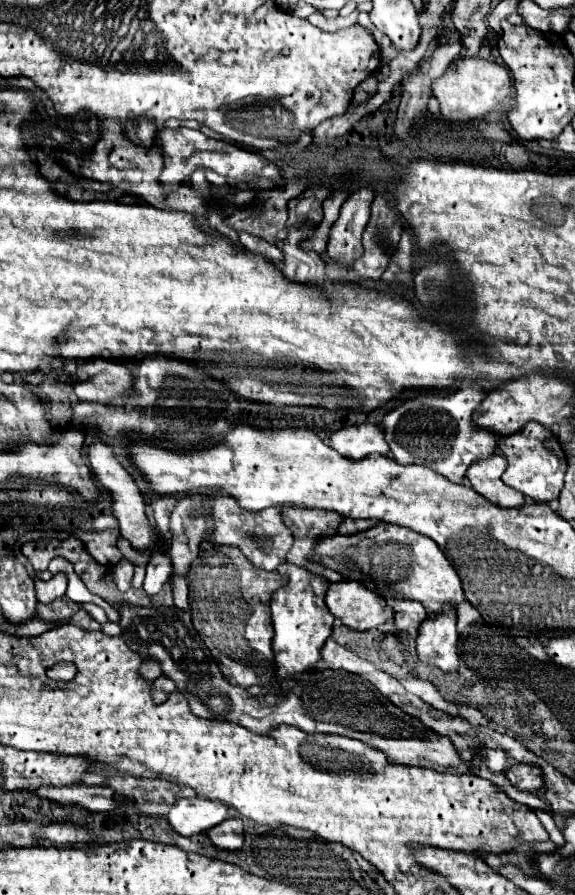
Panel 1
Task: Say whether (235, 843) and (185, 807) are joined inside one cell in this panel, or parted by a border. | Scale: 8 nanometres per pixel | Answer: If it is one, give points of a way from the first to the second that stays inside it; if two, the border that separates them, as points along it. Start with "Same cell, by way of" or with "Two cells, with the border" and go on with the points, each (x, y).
Two cells, with the border (206, 832), (209, 831), (211, 828), (214, 828), (217, 824), (222, 824), (225, 820), (228, 820), (232, 815)

